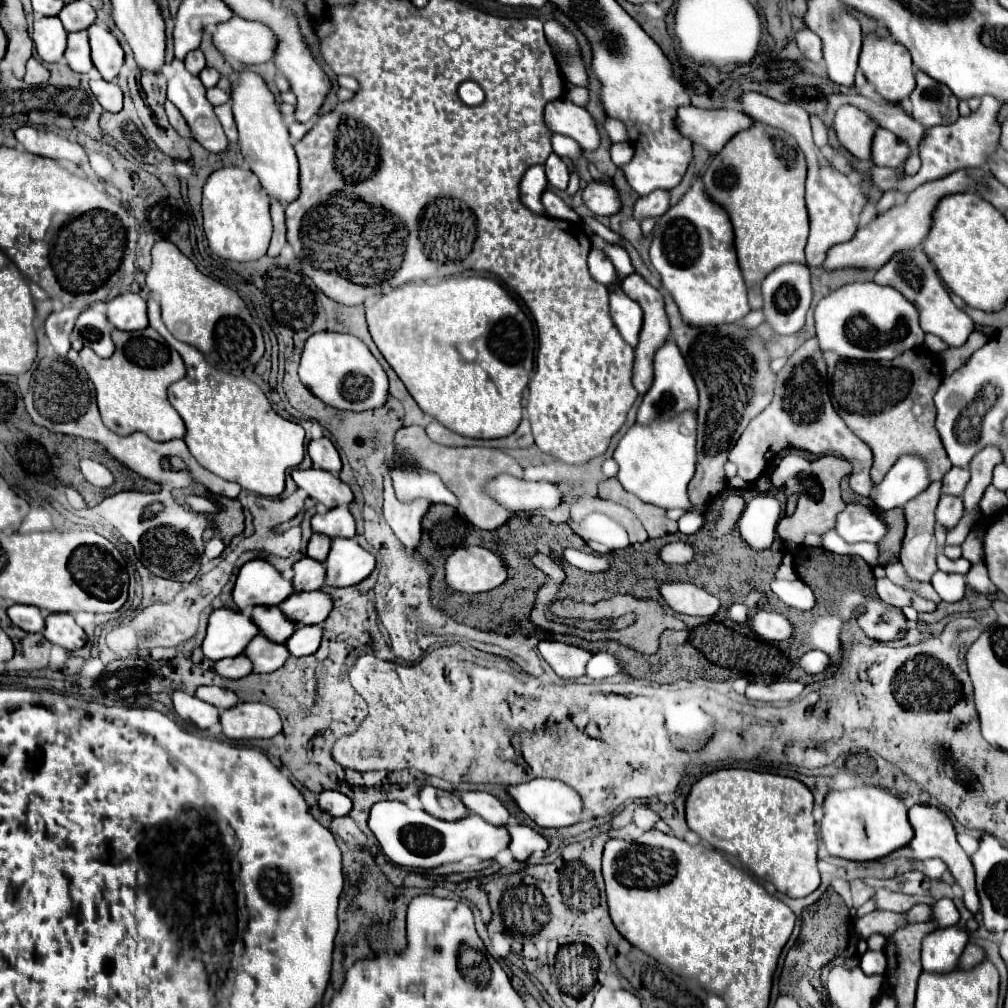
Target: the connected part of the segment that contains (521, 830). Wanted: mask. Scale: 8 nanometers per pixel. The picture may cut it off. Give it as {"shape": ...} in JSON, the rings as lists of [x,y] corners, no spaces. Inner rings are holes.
{"shape":[[[510,824],[506,828],[508,828],[508,834],[510,834],[508,850],[510,850],[510,854],[516,862],[526,862],[532,852],[548,848],[548,840],[542,838],[538,832],[534,832],[528,826]]]}

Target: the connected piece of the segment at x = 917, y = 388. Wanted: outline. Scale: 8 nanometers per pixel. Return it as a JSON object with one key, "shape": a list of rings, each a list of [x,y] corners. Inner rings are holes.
{"shape":[[[908,350],[890,362],[846,360],[836,366],[832,376],[832,396],[838,406],[836,412],[854,434],[862,434],[858,438],[872,450],[874,464],[870,476],[874,484],[880,482],[890,466],[904,454],[924,458],[932,480],[942,480],[952,468],[948,456],[942,454],[944,446],[934,428],[936,408],[932,396],[942,380],[938,362],[940,360],[934,360],[934,356],[924,350]]]}

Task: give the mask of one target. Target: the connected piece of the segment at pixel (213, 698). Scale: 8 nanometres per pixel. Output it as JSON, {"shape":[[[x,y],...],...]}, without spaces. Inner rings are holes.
{"shape":[[[200,686],[196,690],[196,696],[204,702],[210,702],[216,708],[232,708],[238,702],[238,696],[232,690],[218,688],[218,686]]]}

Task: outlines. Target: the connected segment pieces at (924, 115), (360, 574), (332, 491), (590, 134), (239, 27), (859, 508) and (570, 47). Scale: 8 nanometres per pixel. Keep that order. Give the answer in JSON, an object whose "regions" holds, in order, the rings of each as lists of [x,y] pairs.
{"regions":[[[[916,72],[916,88],[908,100],[910,116],[922,126],[952,124],[958,120],[958,100],[948,86],[938,84],[922,72]]],[[[334,538],[324,562],[326,586],[354,586],[362,582],[376,566],[376,560],[354,538]]],[[[294,470],[292,478],[298,488],[306,490],[310,498],[324,504],[328,510],[352,502],[352,490],[340,478],[328,474],[326,470]]],[[[566,98],[546,104],[544,122],[550,132],[576,140],[583,149],[594,151],[600,144],[600,134],[592,116]]],[[[234,16],[216,28],[214,44],[228,62],[254,66],[274,58],[278,38],[268,26]]],[[[848,504],[836,516],[834,528],[846,542],[880,542],[886,534],[886,524],[880,516],[862,504]]],[[[548,20],[544,24],[544,34],[546,34],[548,44],[552,46],[554,58],[560,66],[560,74],[564,76],[564,80],[578,84],[578,86],[586,86],[588,76],[586,76],[584,64],[580,60],[576,38],[556,20]]]]}

